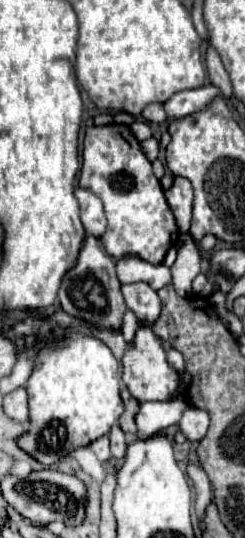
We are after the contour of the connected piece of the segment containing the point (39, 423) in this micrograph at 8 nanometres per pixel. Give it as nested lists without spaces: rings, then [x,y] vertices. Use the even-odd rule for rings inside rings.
[[[70,337],[62,341],[48,343],[34,361],[32,375],[26,383],[28,391],[28,405],[30,405],[30,427],[26,433],[22,433],[16,443],[22,451],[32,455],[42,465],[50,467],[70,455],[72,451],[80,447],[88,447],[98,437],[106,435],[110,427],[118,421],[118,417],[124,411],[124,403],[120,399],[120,363],[112,355],[112,351],[96,337]]]

